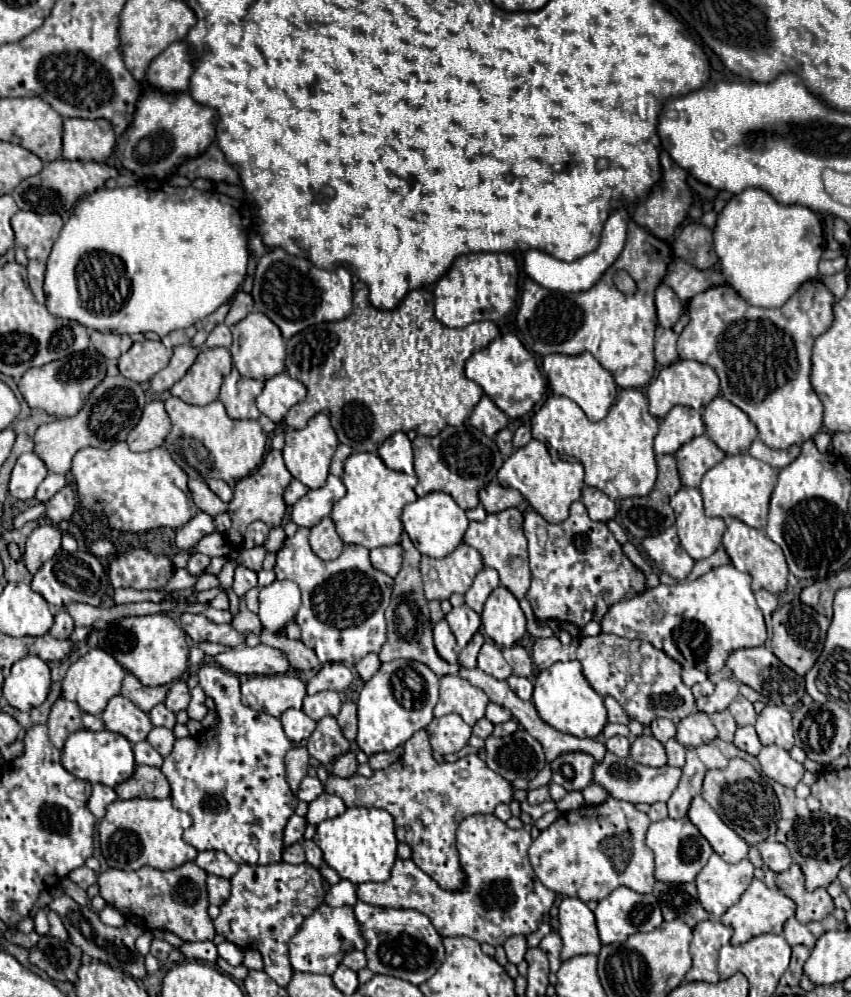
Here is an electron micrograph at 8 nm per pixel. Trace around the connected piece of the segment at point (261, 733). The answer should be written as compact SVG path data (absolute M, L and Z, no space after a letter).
M205 665L199 669L197 679L205 695L215 701L219 723L213 729L201 733L199 737L177 739L171 755L165 757L165 763L161 767L161 771L171 783L173 805L189 813L193 819L191 827L183 833L183 839L197 851L223 851L237 863L241 863L241 857L235 851L237 845L251 843L259 851L259 865L277 863L281 861L283 853L283 829L297 807L297 799L285 779L285 753L293 747L293 743L287 739L277 717L265 711L255 711L241 703L237 675L217 665Z

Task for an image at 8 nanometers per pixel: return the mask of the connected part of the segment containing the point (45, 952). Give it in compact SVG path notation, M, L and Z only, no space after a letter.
M43 935L39 943L29 951L29 961L43 969L55 981L77 981L77 969L81 965L81 949L71 941L61 941L51 935Z

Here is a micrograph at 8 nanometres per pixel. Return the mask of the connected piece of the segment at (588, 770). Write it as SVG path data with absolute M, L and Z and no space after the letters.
M567 753L551 763L551 781L565 791L583 791L593 783L593 757L587 753Z

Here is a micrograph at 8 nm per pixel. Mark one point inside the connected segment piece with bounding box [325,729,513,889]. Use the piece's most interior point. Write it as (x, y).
(427, 799)

